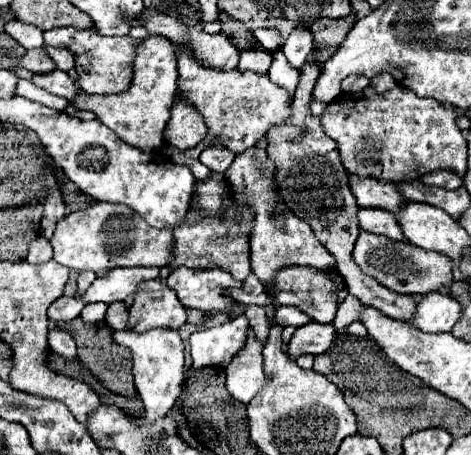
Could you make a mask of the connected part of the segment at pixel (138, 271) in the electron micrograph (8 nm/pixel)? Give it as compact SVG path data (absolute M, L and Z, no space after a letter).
M119 267L105 277L97 277L87 289L83 299L87 303L103 301L108 305L115 301L125 301L127 297L133 295L137 283L157 277L159 277L159 267Z

